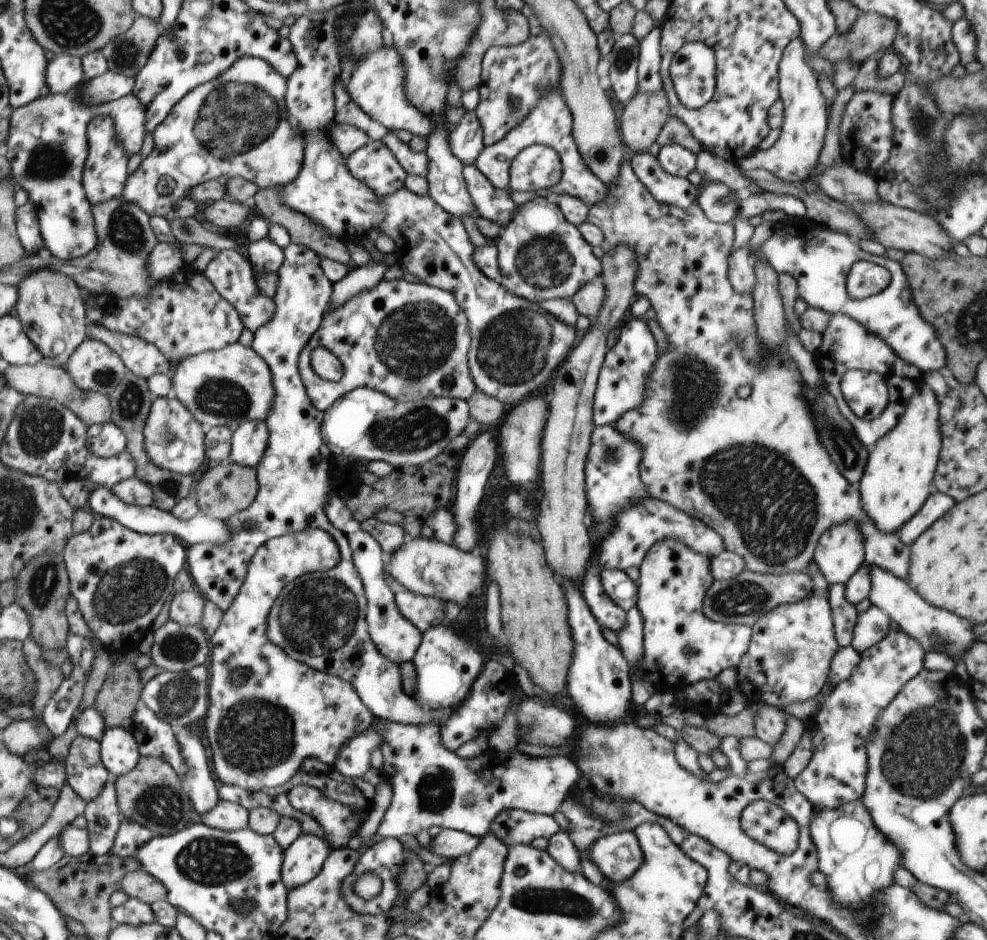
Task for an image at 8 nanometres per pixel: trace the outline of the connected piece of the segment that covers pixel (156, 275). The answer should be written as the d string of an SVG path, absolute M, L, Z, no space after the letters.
M155 244L153 250L149 252L145 270L147 274L155 280L161 282L165 278L171 278L185 262L181 260L181 246L173 246L173 244Z

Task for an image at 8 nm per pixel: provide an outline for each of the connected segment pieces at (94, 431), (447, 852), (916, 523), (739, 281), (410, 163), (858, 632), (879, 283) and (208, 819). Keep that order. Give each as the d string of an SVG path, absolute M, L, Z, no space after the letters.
M111 420L105 424L95 424L89 428L87 448L99 458L115 458L127 448L127 434Z
M441 828L439 834L431 840L431 852L443 856L443 858L451 858L457 860L459 856L467 856L471 854L477 846L479 846L481 838L465 834L465 832L457 832L457 830L445 830Z
M933 490L933 492L927 496L927 500L925 500L925 504L921 506L921 510L919 510L907 524L903 524L903 528L899 528L895 534L899 536L899 540L901 540L903 544L911 546L911 544L919 538L919 534L921 534L931 522L935 522L939 516L943 516L945 512L949 512L949 508L951 508L953 504L955 504L955 502L953 502L949 496Z
M737 246L739 250L733 250L729 256L729 284L737 294L753 294L757 276L753 262L749 258L749 246Z
M389 132L381 142L391 150L391 154L399 162L399 166L407 172L407 176L421 176L421 178L427 176L429 160L425 152L413 152L407 144L401 144L395 138L395 132Z
M871 606L867 608L863 614L857 616L857 624L853 628L853 640L851 640L851 646L857 650L857 652L865 652L869 650L871 646L879 644L887 634L889 634L889 628L891 628L891 620L889 616L877 608L877 606Z
M855 262L849 268L847 280L845 280L847 298L863 300L863 298L875 296L887 288L889 280L891 280L891 274L883 266L877 266L873 262Z
M219 800L209 812L201 816L201 824L223 832L237 832L249 826L249 812L241 804Z

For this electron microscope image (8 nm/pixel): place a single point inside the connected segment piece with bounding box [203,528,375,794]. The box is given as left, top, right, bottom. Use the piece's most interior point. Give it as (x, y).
(261, 729)

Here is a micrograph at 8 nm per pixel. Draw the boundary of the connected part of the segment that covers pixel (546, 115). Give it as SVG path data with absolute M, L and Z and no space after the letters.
M547 92L547 96L543 96L543 100L539 100L537 108L531 110L531 114L527 114L527 118L513 130L509 130L505 134L505 138L501 138L497 144L489 146L489 148L483 148L475 160L475 168L497 188L497 190L505 190L509 192L509 196L513 198L513 202L519 206L523 206L525 202L531 202L535 200L535 196L539 196L539 192L511 192L509 190L509 168L511 168L511 160L523 150L523 148L529 148L529 146L535 146L535 144L541 144L541 146L549 146L553 148L559 156L561 156L561 168L563 168L563 174L561 174L561 190L567 192L569 196L575 196L579 200L583 200L585 204L593 206L593 204L599 204L603 200L603 184L601 180L597 180L597 176L585 166L577 146L575 146L575 140L573 140L573 116L571 116L571 110L567 108L561 92Z

